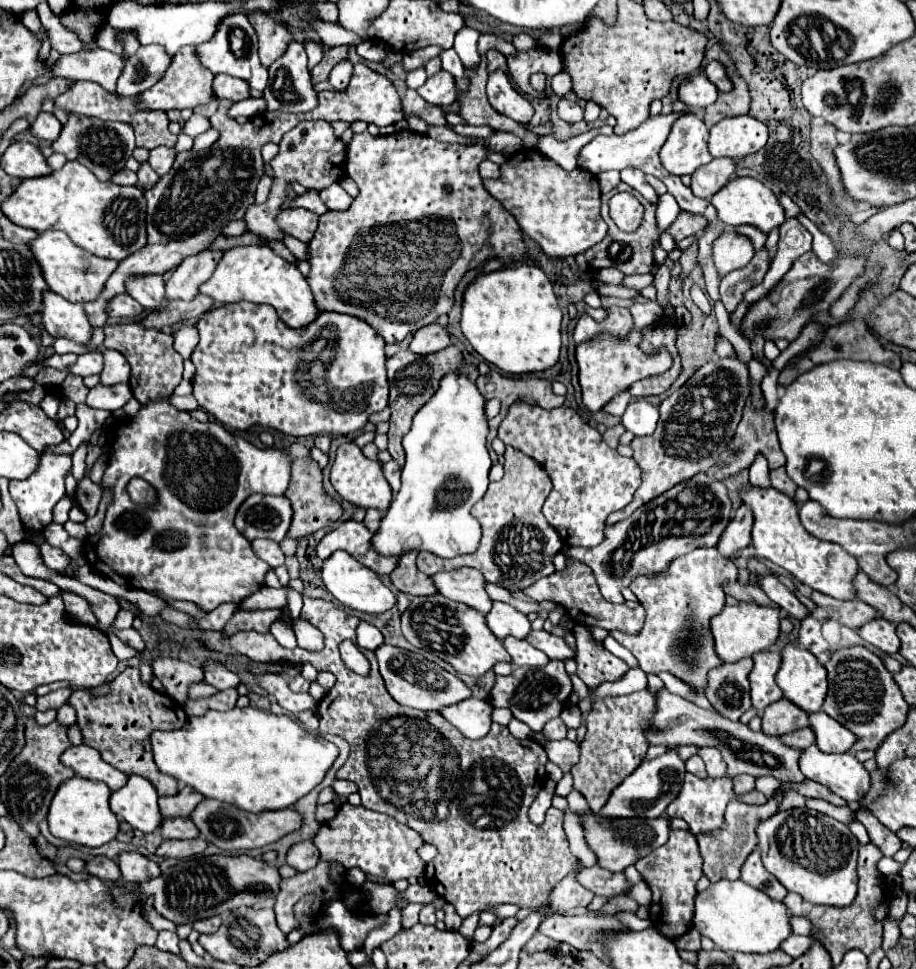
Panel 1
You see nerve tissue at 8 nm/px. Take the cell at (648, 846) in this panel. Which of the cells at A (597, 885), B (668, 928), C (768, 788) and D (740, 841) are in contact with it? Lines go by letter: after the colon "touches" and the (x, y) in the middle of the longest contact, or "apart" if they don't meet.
A: touches (609, 869)
B: touches (656, 848)
C: apart
D: apart

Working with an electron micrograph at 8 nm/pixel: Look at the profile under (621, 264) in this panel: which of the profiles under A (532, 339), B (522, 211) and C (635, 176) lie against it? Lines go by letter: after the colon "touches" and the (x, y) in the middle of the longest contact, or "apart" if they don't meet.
A: apart
B: touches (596, 244)
C: touches (639, 193)

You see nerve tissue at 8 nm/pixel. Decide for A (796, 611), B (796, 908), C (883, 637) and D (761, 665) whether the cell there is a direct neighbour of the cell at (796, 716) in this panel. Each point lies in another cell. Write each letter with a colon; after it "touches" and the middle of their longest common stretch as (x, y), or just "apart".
A: apart
B: apart
C: apart
D: touches (770, 704)

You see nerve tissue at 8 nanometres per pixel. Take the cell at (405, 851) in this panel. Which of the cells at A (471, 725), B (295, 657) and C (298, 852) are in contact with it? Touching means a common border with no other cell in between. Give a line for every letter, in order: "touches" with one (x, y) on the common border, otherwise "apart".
A: apart
B: touches (396, 819)
C: touches (317, 848)

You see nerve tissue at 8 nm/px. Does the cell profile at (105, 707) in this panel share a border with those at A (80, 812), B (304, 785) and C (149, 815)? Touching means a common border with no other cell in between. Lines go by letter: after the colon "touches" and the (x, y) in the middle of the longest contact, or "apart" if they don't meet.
A: apart
B: touches (153, 753)
C: touches (148, 781)

